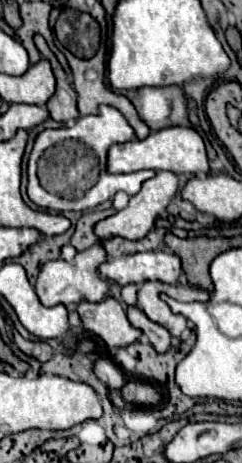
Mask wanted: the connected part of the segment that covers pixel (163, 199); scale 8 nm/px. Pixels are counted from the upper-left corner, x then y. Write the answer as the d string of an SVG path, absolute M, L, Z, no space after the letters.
M159 171L153 179L149 179L149 181L143 183L143 189L137 195L131 197L131 201L129 201L129 205L125 209L121 209L117 215L107 217L101 223L97 223L95 233L99 237L119 235L119 237L125 237L125 239L143 239L153 229L155 219L159 217L159 213L165 211L165 207L169 205L169 201L177 193L177 185L179 185L177 175L173 175L169 171Z

